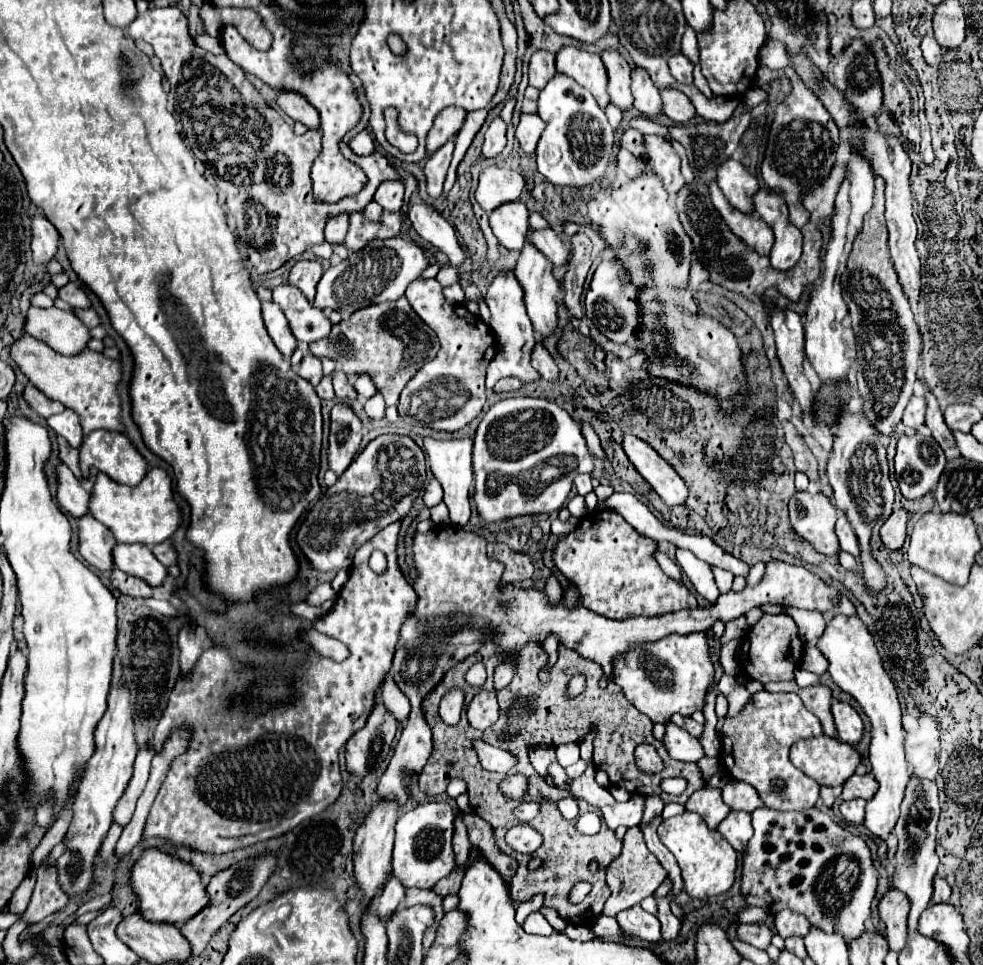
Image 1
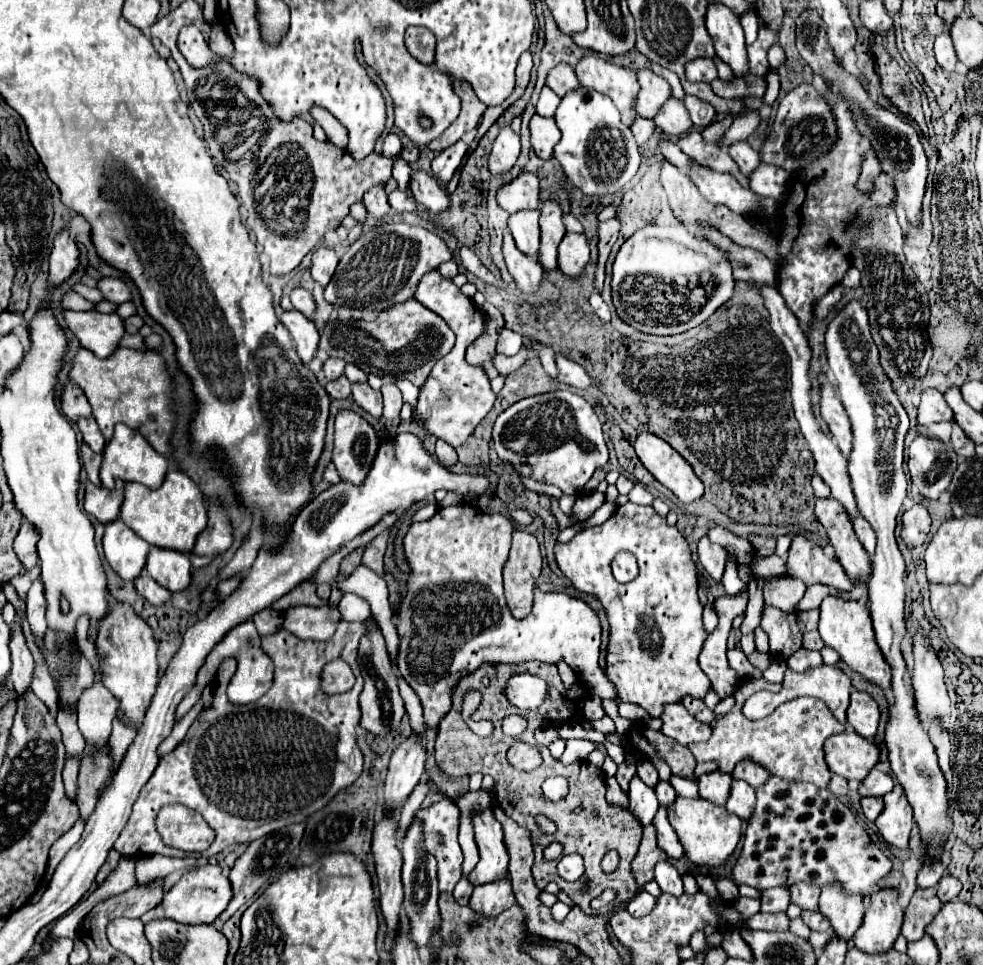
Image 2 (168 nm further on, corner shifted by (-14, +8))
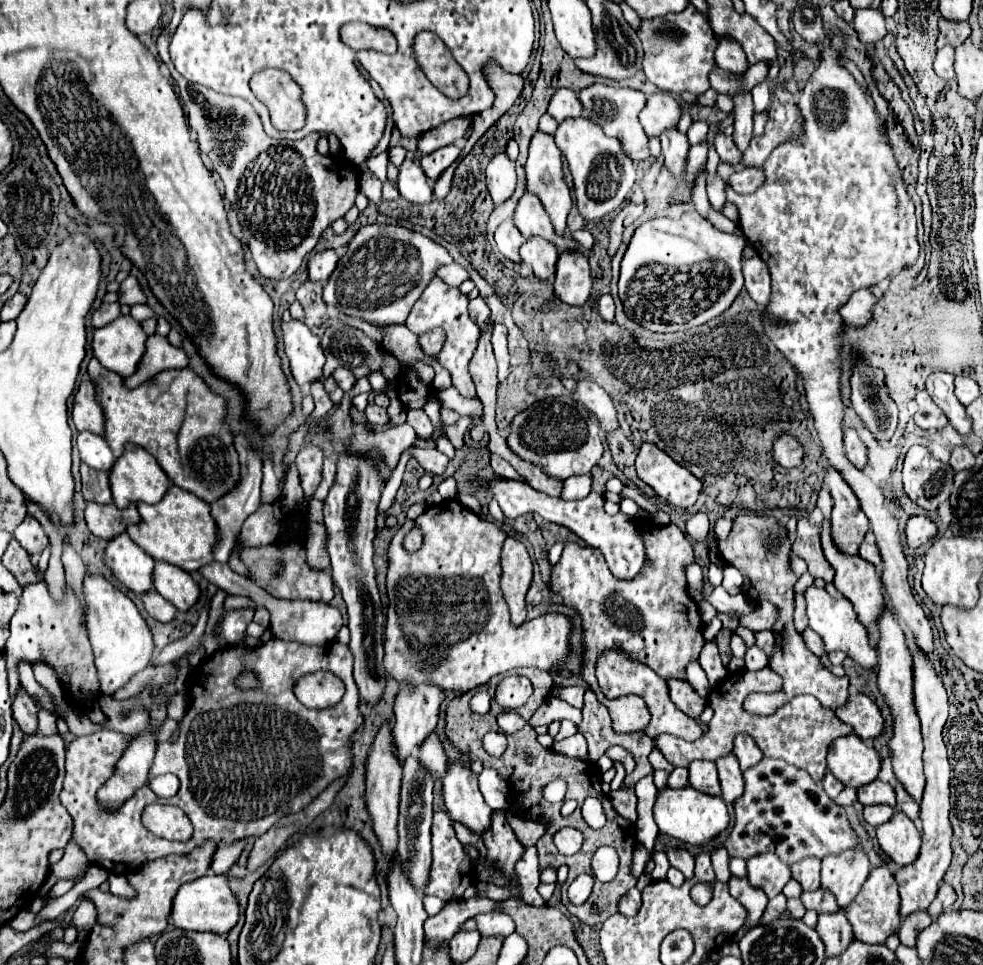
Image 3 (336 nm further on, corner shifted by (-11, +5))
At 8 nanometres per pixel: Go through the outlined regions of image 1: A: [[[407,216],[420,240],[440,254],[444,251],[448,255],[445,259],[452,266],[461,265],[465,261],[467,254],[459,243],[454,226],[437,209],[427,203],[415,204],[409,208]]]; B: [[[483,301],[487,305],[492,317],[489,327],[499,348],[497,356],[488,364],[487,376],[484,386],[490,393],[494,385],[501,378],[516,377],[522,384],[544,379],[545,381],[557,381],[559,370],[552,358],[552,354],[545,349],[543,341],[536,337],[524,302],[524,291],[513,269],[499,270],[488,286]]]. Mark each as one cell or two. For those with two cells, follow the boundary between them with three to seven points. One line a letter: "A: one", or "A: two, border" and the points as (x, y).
A: one
B: two, border (538, 338), (530, 355), (530, 364), (541, 377)

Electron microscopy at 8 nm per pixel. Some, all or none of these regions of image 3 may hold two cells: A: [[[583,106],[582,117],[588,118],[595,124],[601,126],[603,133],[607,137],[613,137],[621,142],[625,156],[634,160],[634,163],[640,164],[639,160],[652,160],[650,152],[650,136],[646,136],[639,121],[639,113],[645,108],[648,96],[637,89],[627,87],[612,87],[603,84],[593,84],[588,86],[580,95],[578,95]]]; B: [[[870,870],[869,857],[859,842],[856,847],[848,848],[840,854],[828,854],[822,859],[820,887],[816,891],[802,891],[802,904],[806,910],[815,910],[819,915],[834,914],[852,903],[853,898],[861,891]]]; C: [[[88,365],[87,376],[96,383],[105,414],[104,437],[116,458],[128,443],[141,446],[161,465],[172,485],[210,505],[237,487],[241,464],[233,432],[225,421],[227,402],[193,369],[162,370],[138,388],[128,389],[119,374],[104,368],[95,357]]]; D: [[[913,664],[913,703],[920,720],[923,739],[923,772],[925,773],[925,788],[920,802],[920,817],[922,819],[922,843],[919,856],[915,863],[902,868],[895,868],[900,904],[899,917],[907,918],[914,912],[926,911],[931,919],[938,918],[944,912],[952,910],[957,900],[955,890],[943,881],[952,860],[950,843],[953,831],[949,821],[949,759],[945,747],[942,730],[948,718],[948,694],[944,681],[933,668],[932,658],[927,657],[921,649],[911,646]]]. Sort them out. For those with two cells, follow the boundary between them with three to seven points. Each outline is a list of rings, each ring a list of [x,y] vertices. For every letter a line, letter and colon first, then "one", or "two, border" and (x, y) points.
A: one
B: two, border (820, 887), (822, 886), (828, 890), (841, 908)
C: one
D: two, border (942, 880), (938, 884), (935, 896), (926, 908), (926, 911)

